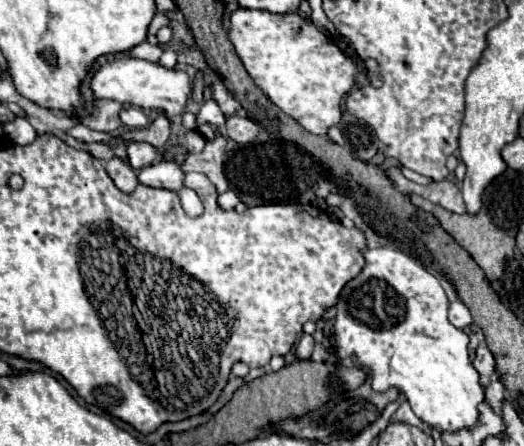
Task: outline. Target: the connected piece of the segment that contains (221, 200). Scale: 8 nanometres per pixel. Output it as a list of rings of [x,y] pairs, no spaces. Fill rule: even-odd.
[[[226,191],[226,193],[222,193],[220,197],[218,197],[218,205],[224,209],[224,211],[228,211],[228,209],[234,209],[236,205],[238,205],[238,195],[234,193],[234,191]]]

